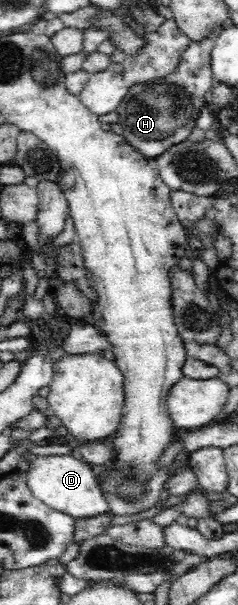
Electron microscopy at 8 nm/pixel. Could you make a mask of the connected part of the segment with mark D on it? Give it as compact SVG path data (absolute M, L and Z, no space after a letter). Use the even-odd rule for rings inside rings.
M76 455L38 456L30 462L27 485L35 499L56 511L71 515L76 520L96 517L102 513L111 513L110 505L106 502L97 483L97 471L98 469L79 460Z

